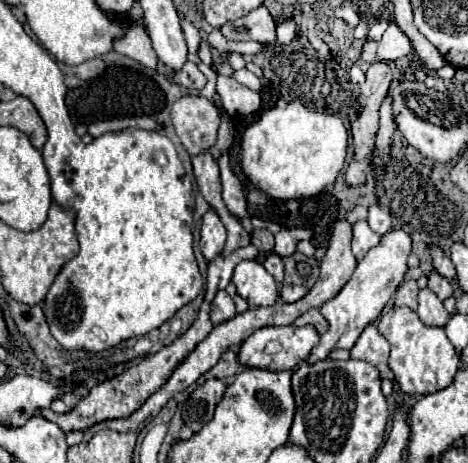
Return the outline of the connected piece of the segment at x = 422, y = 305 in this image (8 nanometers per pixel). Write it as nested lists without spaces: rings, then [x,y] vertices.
[[[428,287],[420,289],[420,293],[418,293],[418,311],[416,313],[418,313],[420,321],[430,327],[444,327],[450,319],[442,301]]]

